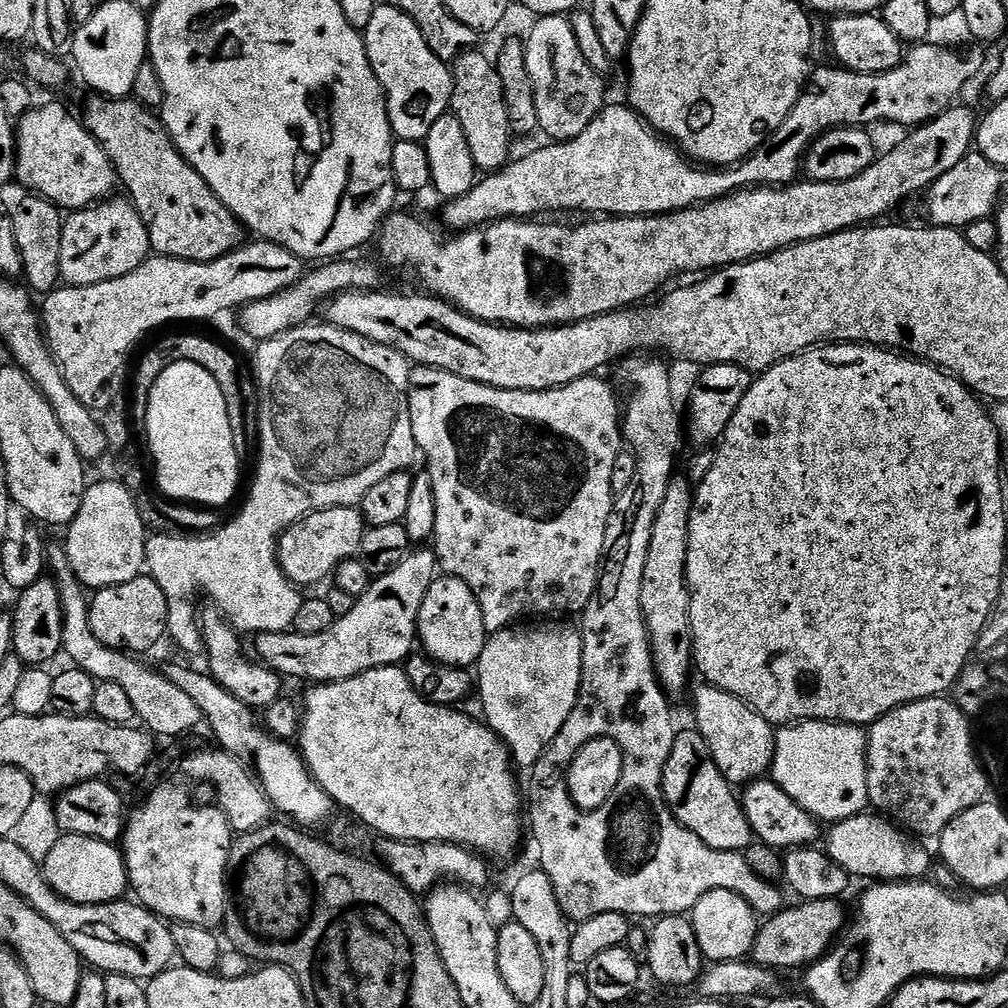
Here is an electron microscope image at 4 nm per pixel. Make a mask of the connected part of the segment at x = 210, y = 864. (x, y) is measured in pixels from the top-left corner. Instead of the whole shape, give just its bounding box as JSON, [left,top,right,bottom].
[122,784,234,929]

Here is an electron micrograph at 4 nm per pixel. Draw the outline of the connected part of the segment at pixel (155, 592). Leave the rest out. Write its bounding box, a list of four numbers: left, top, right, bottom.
[88,574,168,654]

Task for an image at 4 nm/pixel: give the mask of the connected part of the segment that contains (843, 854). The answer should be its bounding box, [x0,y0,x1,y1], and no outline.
[826,814,934,882]

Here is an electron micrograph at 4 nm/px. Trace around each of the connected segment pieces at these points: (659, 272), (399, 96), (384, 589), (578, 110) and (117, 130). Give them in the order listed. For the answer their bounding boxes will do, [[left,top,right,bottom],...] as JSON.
[[378,106,978,328],[362,2,452,142],[255,546,438,685],[523,15,605,142],[82,98,242,262]]

